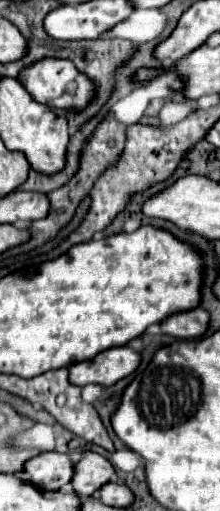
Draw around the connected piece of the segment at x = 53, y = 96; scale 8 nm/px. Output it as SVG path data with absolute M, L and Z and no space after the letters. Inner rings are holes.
M46 57L40 59L36 63L32 63L30 67L20 71L20 83L22 87L32 95L34 101L48 105L52 109L70 109L70 107L84 107L92 95L94 95L94 85L92 81L82 75L80 71L76 71L74 63L66 61L66 59L54 59L54 57Z

